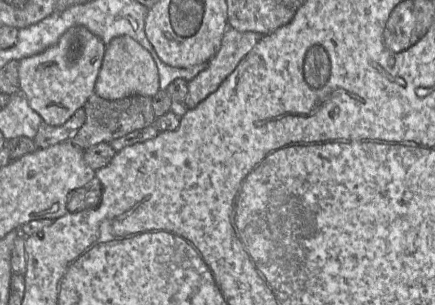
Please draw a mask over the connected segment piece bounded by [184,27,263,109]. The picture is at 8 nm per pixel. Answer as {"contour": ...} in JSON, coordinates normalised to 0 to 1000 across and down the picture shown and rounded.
{"contour":[[[524,89],[506,164],[483,197],[478,220],[432,269],[423,331],[428,351],[444,357],[492,305],[602,121],[598,108],[552,105]]]}

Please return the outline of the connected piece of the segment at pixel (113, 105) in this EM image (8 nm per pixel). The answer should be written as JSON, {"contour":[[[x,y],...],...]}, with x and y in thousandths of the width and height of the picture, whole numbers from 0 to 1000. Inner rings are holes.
{"contour":[[[214,305],[191,354],[198,374],[195,400],[161,452],[161,462],[186,492],[198,492],[228,469],[253,469],[310,426],[354,410],[359,393],[349,354],[349,318],[343,315],[317,311],[246,328]]]}

